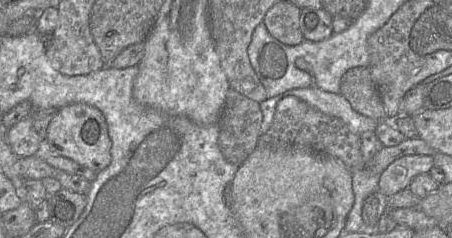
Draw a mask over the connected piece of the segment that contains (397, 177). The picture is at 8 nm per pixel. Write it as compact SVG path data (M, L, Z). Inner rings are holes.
M409 155L400 157L381 173L378 192L387 198L393 196L408 188L412 179L417 175L429 173L433 166L433 156Z

